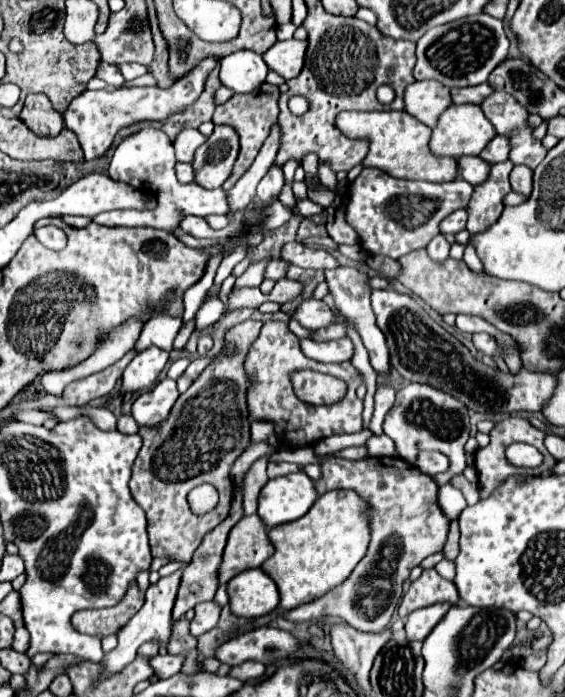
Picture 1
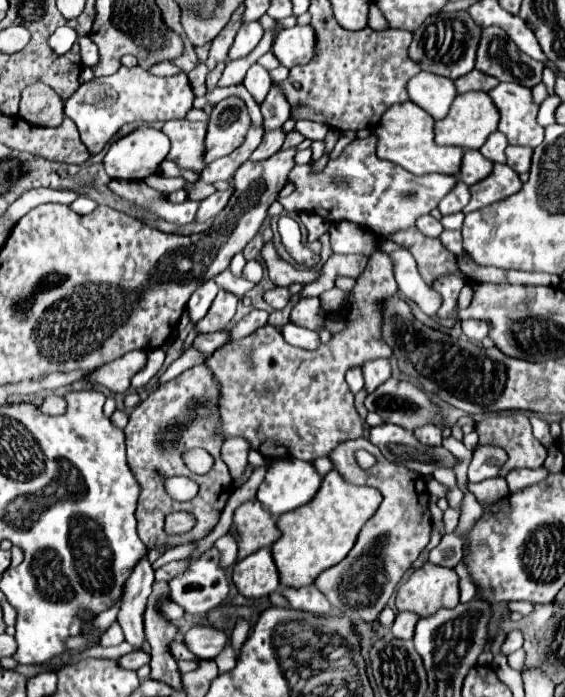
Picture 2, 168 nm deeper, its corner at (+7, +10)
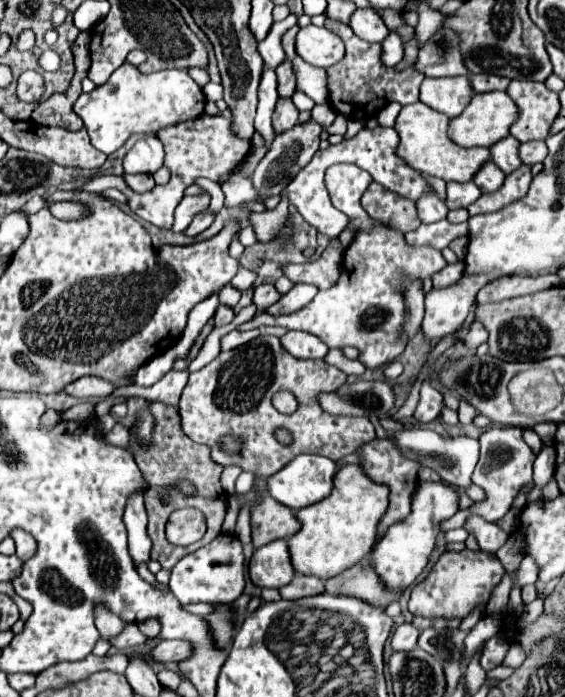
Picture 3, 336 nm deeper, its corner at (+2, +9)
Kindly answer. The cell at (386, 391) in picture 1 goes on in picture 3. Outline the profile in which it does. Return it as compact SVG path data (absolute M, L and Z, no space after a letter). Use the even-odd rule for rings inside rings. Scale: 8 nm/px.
M336 165L326 171L326 187L336 209L350 217L346 229L354 233L352 243L344 249L340 279L290 315L270 315L262 311L254 319L238 325L238 331L258 329L260 325L280 325L286 329L306 331L316 335L329 348L356 347L360 351L360 361L370 369L380 369L394 361L410 341L402 335L406 323L406 303L404 303L404 283L430 279L436 271L446 267L446 259L434 247L412 247L406 243L404 233L382 225L372 219L360 205L360 197L370 185L370 175L356 165Z

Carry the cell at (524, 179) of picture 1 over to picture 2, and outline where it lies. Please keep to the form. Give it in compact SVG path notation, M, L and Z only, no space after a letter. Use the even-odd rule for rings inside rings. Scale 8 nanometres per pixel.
M507 146L505 148L505 156L507 156L507 166L511 166L517 174L529 172L529 164L531 164L531 148L525 146Z

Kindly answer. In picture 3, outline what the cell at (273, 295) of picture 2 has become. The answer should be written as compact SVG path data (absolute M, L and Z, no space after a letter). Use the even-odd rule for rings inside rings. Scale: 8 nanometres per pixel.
M262 283L262 285L256 285L256 287L254 287L252 303L254 303L260 311L264 311L264 309L268 309L272 303L276 303L278 297L280 297L280 295L278 295L278 291L274 289L274 285Z

